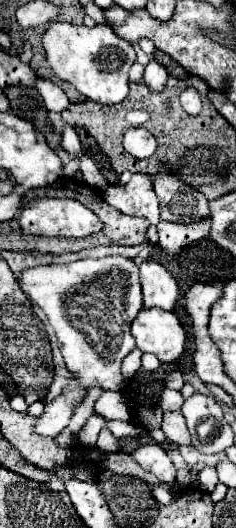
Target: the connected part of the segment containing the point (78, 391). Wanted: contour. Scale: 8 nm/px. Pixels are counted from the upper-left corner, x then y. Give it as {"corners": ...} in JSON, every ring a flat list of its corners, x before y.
{"corners":[[69,378,65,392,59,398,55,398,53,402,47,402,43,414,35,422,35,432,39,436,55,438,69,424,69,418,75,410,75,402,79,400,79,396,85,393,86,390,77,384,75,378]]}

